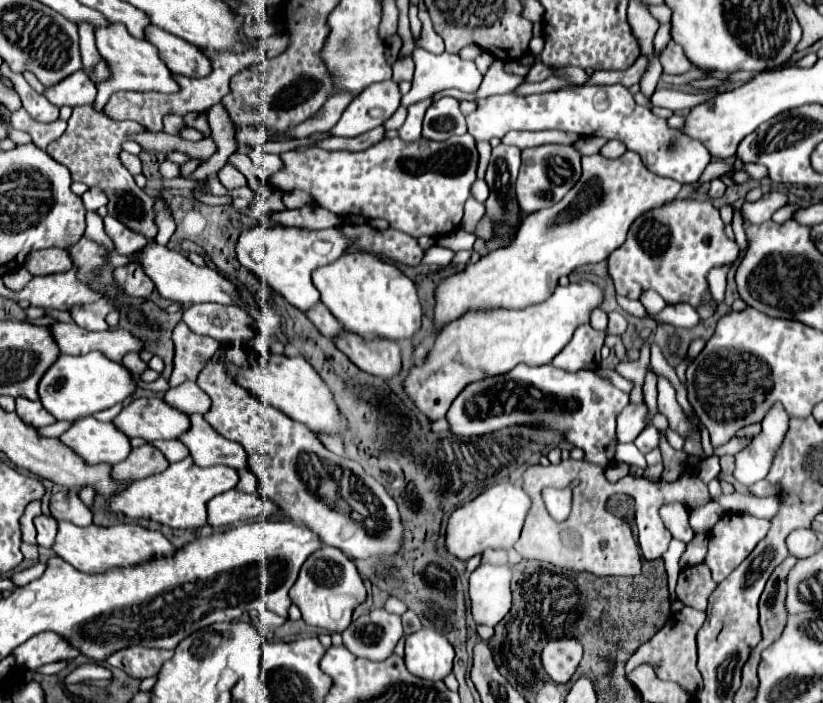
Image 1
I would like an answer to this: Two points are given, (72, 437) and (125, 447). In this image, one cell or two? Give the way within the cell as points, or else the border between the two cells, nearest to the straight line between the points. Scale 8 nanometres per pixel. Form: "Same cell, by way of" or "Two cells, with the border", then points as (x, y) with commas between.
Same cell, by way of (87, 436), (114, 442)

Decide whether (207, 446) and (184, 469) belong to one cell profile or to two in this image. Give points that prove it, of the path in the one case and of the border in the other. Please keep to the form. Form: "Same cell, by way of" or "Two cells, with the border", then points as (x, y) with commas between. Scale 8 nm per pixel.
Two cells, with the border (190, 456), (193, 459), (193, 462), (196, 462), (199, 466), (202, 466), (203, 468), (216, 465), (223, 465), (234, 468), (237, 471)

